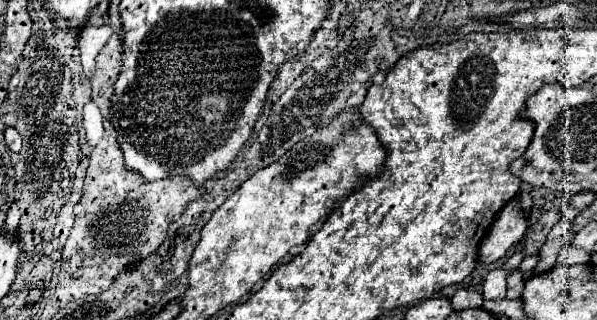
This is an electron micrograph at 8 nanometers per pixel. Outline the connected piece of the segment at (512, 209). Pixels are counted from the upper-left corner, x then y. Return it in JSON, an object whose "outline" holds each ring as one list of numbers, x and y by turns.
{"outline":[[517,199,509,201,495,219,489,235,481,243,479,261,487,265,501,261,507,255,507,251,521,241,527,227,529,227,529,217,523,215]]}

